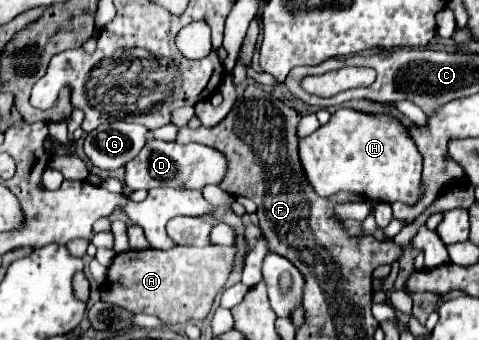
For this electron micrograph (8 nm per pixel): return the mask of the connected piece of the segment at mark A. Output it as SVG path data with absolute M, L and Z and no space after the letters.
M173 246L171 250L155 250L155 248L145 248L145 250L127 250L123 254L117 254L107 268L105 276L105 288L101 290L101 298L117 304L125 310L131 312L143 312L161 318L165 324L183 324L187 320L203 320L213 304L215 294L223 288L229 272L231 272L231 262L233 262L235 250L231 246Z

